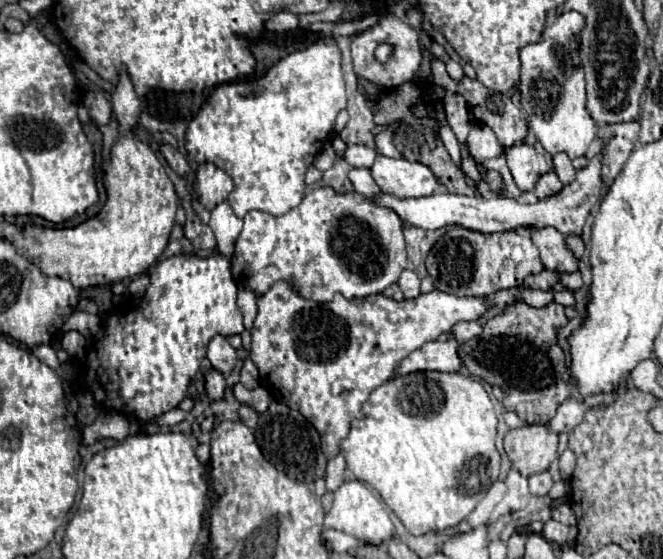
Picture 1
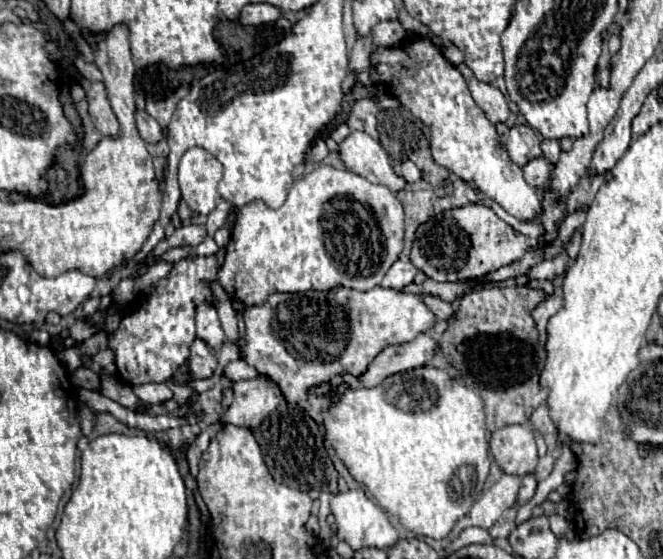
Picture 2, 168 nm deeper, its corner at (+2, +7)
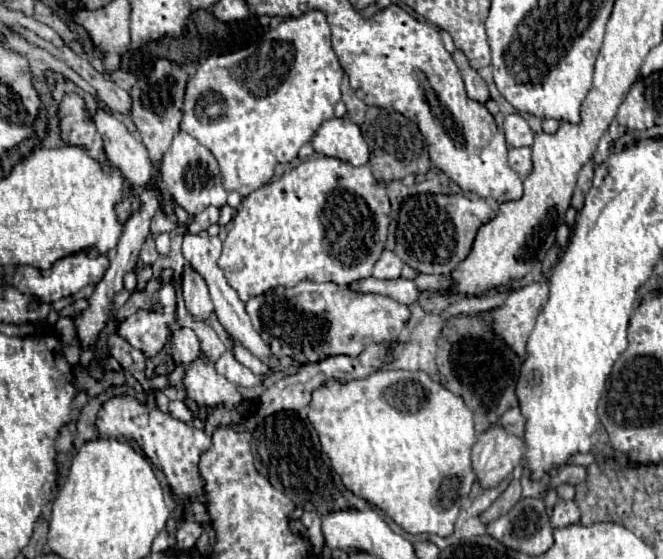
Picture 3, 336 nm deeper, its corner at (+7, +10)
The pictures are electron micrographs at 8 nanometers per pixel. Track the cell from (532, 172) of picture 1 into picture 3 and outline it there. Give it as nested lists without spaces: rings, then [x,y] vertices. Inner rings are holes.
[[[510,114],[504,120],[504,136],[508,146],[512,148],[520,148],[520,146],[532,146],[534,142],[534,134],[526,122],[524,116],[520,114]]]

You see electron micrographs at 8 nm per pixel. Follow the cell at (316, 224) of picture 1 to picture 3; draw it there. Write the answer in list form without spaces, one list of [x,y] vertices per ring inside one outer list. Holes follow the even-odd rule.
[[[320,156],[298,164],[282,178],[262,186],[260,190],[254,190],[242,200],[236,220],[232,220],[232,228],[224,240],[218,266],[242,302],[276,286],[292,288],[304,278],[314,282],[352,284],[372,276],[372,268],[386,248],[388,226],[390,200],[386,194],[386,184],[374,178],[370,166],[354,168],[342,160]]]

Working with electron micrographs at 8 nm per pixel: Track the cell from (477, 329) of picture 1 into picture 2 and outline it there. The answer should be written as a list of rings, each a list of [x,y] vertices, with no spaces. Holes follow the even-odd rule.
[[[417,293],[417,295],[419,295],[421,301],[435,313],[437,319],[449,319],[449,317],[453,317],[455,309],[453,309],[447,301],[443,301],[441,297],[431,295],[431,293]]]

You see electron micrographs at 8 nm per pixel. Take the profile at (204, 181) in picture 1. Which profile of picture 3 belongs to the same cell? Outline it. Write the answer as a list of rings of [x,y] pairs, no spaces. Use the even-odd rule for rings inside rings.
[[[186,132],[176,134],[172,140],[172,146],[162,158],[162,182],[168,186],[168,192],[176,200],[178,206],[182,206],[190,216],[200,214],[208,206],[218,206],[221,209],[218,224],[225,226],[234,216],[234,210],[226,203],[226,190],[222,188],[220,168],[216,158],[208,148],[198,144],[196,138],[192,138]]]

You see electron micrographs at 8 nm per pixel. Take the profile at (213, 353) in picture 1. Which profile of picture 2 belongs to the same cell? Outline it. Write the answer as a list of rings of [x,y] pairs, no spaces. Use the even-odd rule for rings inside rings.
[[[203,301],[195,309],[195,325],[197,325],[197,337],[203,339],[211,349],[219,351],[225,343],[225,333],[221,329],[217,309],[213,303]]]

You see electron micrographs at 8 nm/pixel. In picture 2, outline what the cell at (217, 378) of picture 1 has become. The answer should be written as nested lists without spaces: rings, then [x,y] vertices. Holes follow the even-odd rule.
[[[197,337],[191,343],[191,355],[189,355],[189,369],[191,369],[193,377],[207,379],[213,375],[215,367],[217,367],[217,357],[215,357],[213,349],[203,339]]]

